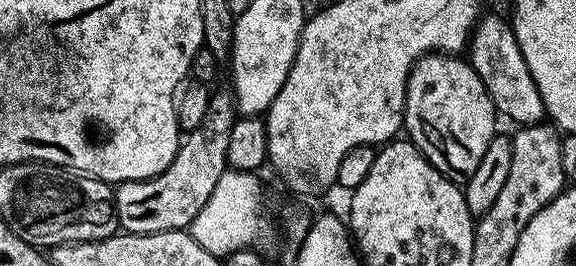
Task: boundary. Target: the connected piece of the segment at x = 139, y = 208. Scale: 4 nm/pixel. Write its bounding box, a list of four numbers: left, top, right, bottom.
[116,88,238,233]

